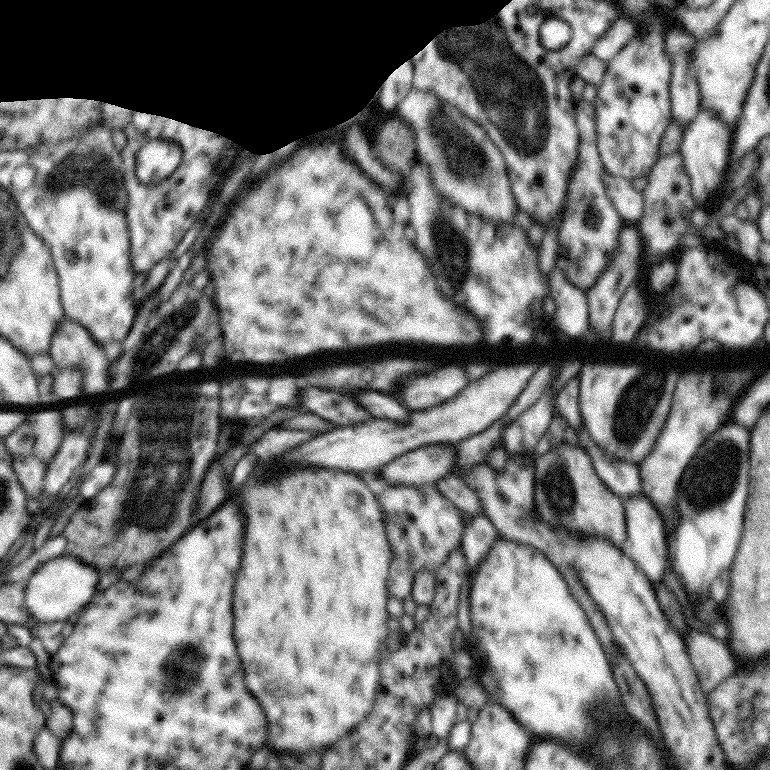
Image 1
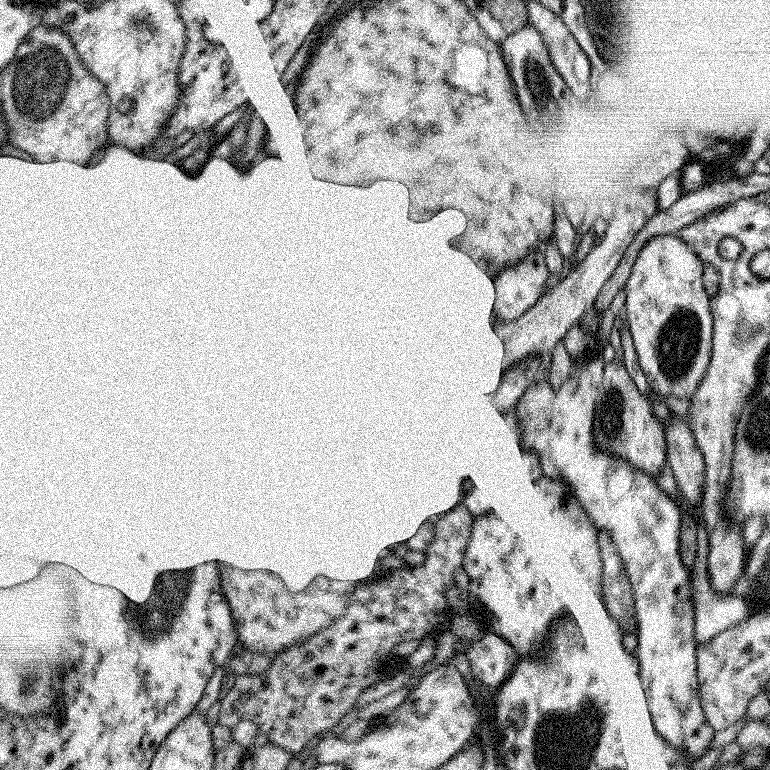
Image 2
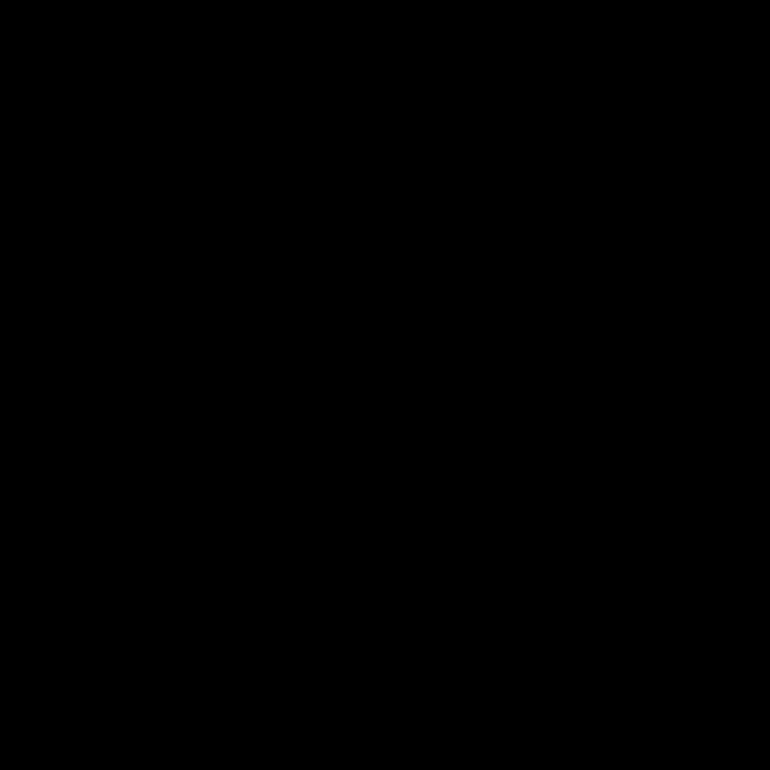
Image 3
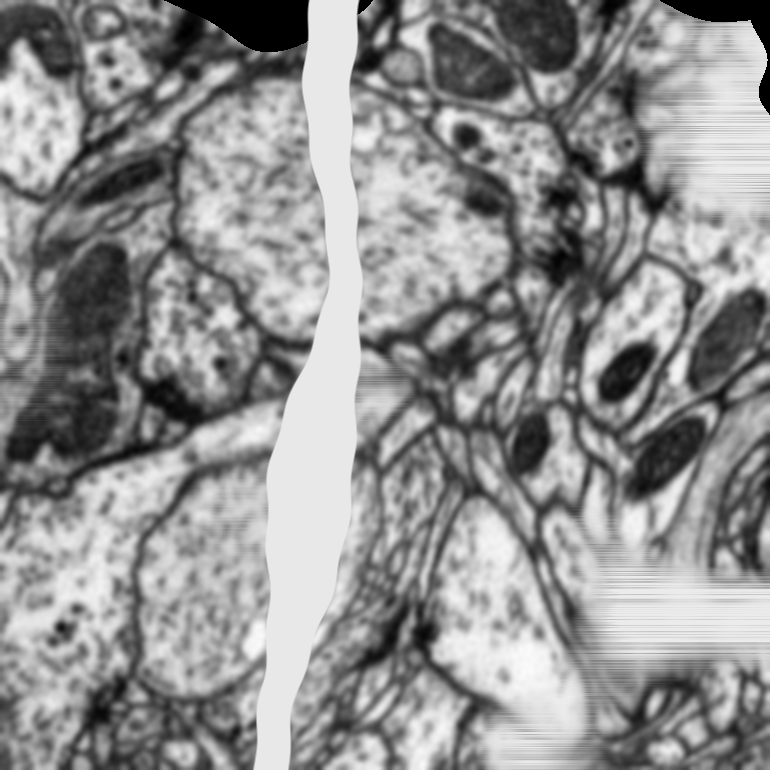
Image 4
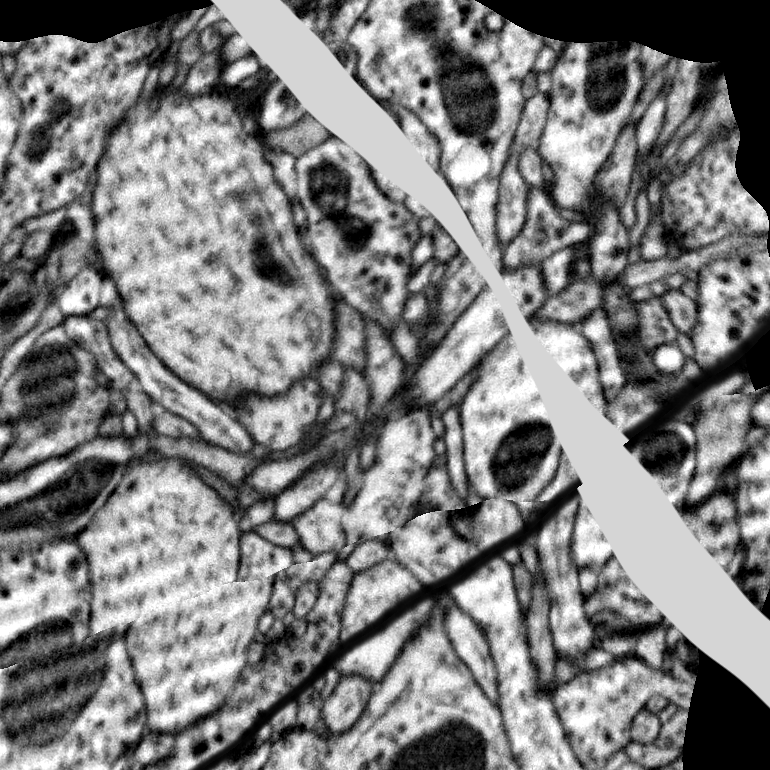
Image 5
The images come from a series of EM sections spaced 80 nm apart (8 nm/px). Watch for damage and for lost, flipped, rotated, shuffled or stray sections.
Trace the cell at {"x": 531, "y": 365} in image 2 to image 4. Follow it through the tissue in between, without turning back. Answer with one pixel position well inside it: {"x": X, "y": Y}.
{"x": 407, "y": 426}

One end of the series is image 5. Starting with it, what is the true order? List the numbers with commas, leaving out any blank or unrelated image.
5, 2, 1, 4

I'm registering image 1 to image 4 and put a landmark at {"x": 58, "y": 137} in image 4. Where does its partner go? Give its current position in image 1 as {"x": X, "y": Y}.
{"x": 122, "y": 291}

